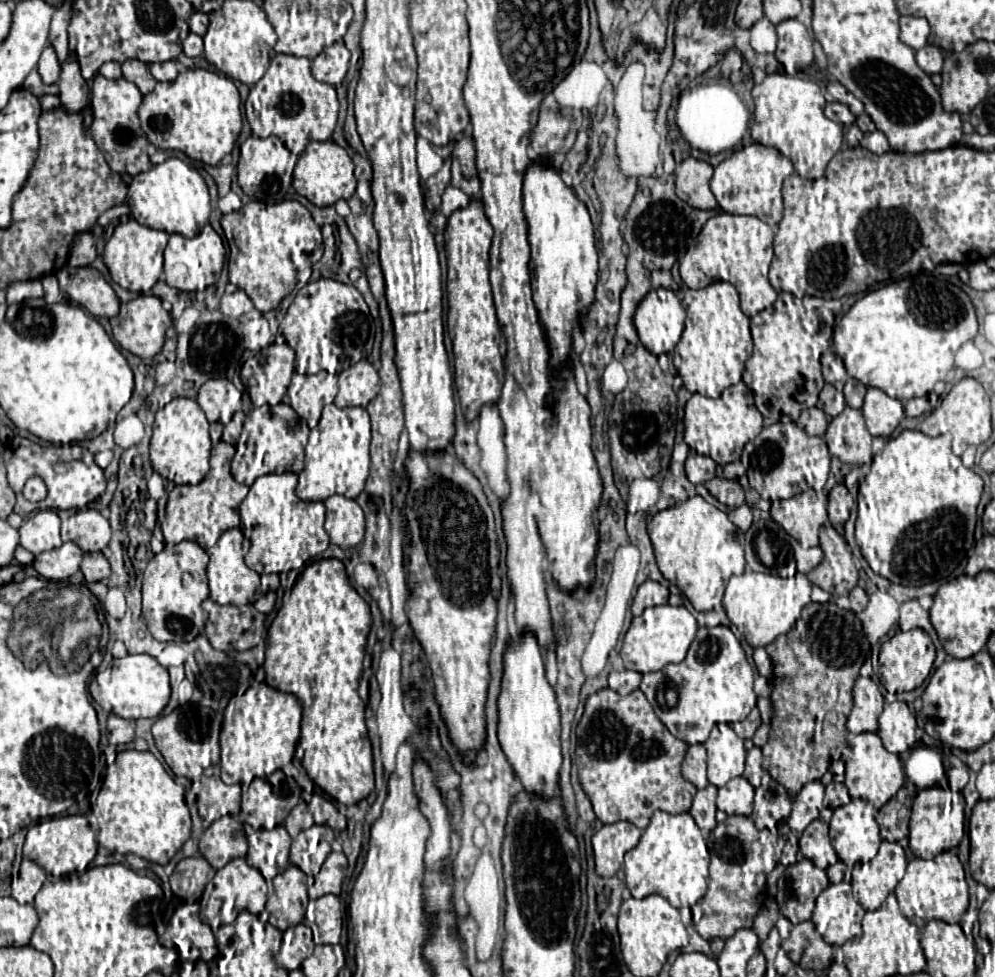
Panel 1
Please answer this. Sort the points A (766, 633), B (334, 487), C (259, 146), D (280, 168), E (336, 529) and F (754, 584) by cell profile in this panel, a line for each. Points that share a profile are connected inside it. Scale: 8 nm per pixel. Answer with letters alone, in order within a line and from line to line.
A F
B
C D
E

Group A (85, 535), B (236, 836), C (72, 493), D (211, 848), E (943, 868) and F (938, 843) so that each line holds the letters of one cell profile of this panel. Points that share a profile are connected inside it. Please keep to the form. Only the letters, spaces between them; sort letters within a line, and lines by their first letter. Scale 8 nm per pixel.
A
B D
C
E
F

